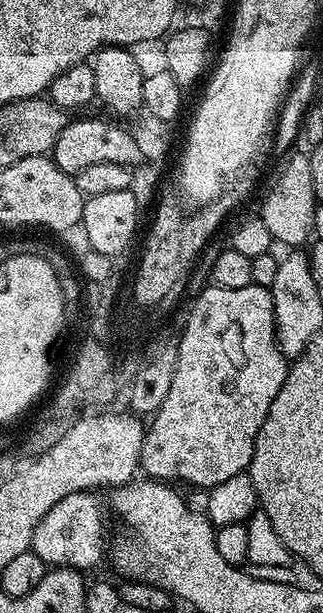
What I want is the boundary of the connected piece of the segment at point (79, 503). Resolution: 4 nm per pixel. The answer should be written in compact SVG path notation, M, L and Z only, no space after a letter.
M77 490L57 504L48 508L40 524L36 524L36 532L32 532L30 549L50 568L65 568L87 572L102 562L102 553L106 550L106 518L102 515L104 502L94 492Z

